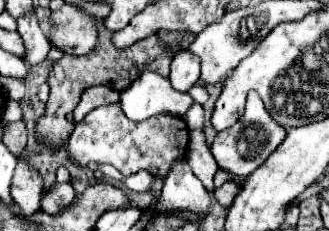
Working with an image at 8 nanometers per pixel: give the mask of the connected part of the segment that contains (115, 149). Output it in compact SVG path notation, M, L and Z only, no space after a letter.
M118 104L98 106L92 112L88 112L84 120L76 124L68 140L68 152L72 164L80 168L86 168L90 162L112 164L124 176L146 170L152 176L164 178L168 176L172 164L186 156L186 148L188 148L188 128L182 118L170 114L158 114L144 122L132 122L122 114Z

